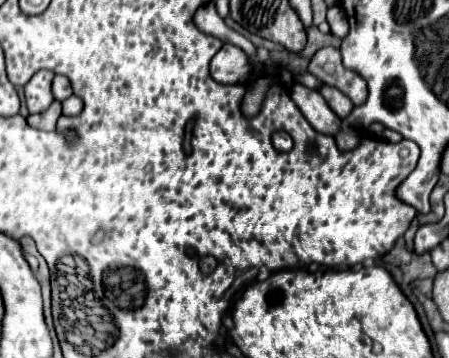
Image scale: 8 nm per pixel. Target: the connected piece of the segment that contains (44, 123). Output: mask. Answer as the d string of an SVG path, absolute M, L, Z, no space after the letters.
M55 101L47 111L37 113L37 115L29 115L27 123L37 129L43 129L43 131L55 131L55 123L59 117L61 117L61 101Z

